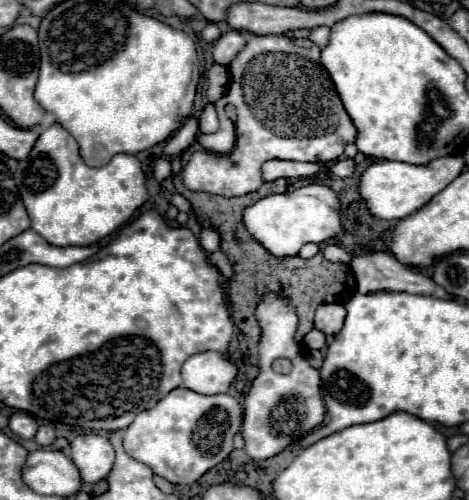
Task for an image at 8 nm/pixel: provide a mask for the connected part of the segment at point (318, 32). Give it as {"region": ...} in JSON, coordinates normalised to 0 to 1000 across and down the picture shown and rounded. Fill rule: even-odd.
{"region":[[[674,54],[661,62],[661,78],[678,90],[678,94],[695,94],[699,78],[704,78],[704,58],[699,54]]]}

